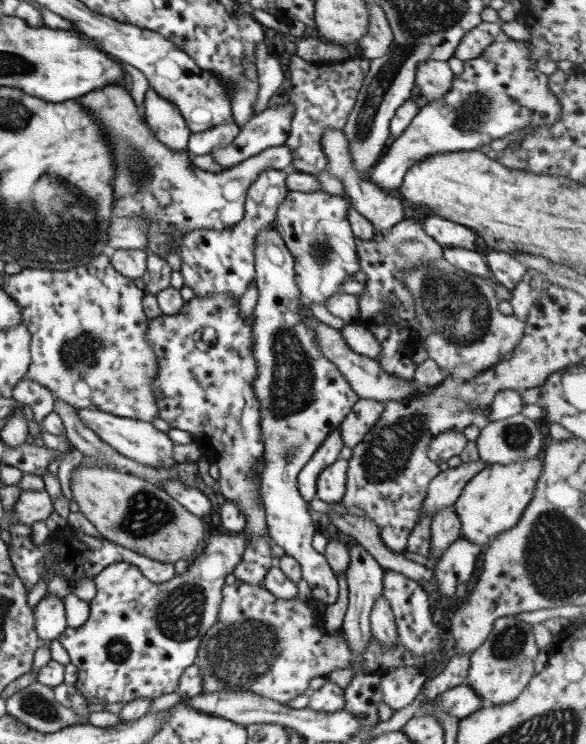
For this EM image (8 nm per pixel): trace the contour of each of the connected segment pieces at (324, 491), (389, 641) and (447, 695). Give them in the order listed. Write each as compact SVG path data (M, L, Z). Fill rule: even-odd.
M339 459L318 476L317 498L328 504L340 503L347 484L348 461Z
M380 595L378 600L375 601L374 606L370 612L370 626L371 633L378 642L382 642L382 648L390 648L392 644L396 644L399 640L399 634L397 629L397 624L393 615L393 610L391 609L388 600Z
M467 684L456 686L438 695L438 710L456 718L466 718L480 710L484 702Z

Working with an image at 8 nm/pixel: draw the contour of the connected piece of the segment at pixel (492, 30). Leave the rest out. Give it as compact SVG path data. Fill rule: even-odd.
M482 21L479 26L470 30L462 39L454 56L462 61L478 58L484 50L491 46L501 35L501 22L492 23Z

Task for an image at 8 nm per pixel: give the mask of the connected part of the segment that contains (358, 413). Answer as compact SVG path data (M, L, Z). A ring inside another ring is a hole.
M358 399L340 425L343 446L355 448L364 435L380 420L384 403L377 400Z

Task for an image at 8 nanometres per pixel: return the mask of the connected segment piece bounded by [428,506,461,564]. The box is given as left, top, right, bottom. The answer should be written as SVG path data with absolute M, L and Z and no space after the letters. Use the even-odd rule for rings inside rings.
M454 506L436 514L430 524L432 545L430 545L430 557L428 557L428 560L437 564L442 552L446 552L446 548L461 536L461 525Z

